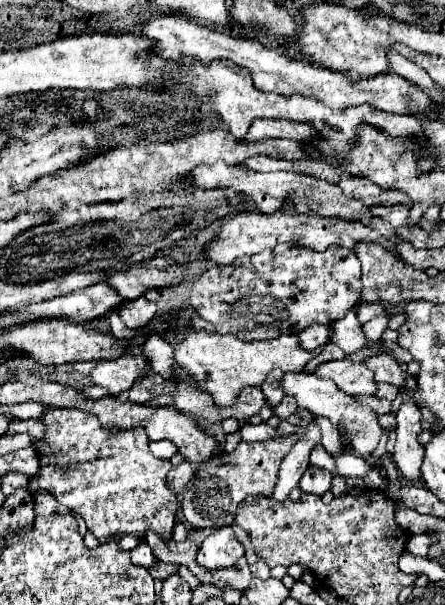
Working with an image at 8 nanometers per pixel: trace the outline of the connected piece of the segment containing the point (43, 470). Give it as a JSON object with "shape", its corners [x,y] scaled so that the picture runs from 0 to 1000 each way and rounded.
{"shape":[[[121,674],[99,688],[103,704],[103,724],[76,727],[76,740],[85,744],[90,777],[67,793],[63,807],[85,810],[99,807],[112,813],[135,833],[157,840],[162,846],[184,850],[193,860],[198,876],[225,893],[247,893],[252,883],[270,886],[310,886],[324,889],[328,876],[346,876],[369,893],[387,889],[387,869],[396,853],[396,820],[378,807],[378,780],[387,774],[382,760],[351,757],[333,744],[333,721],[319,707],[292,707],[292,711],[238,711],[225,698],[216,698],[216,688],[184,678],[153,678],[153,674]]]}

